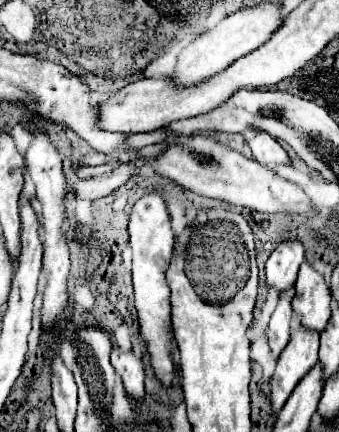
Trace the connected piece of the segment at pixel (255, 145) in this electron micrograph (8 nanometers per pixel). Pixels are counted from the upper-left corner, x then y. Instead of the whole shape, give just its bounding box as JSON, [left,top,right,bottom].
[248,132,290,164]

